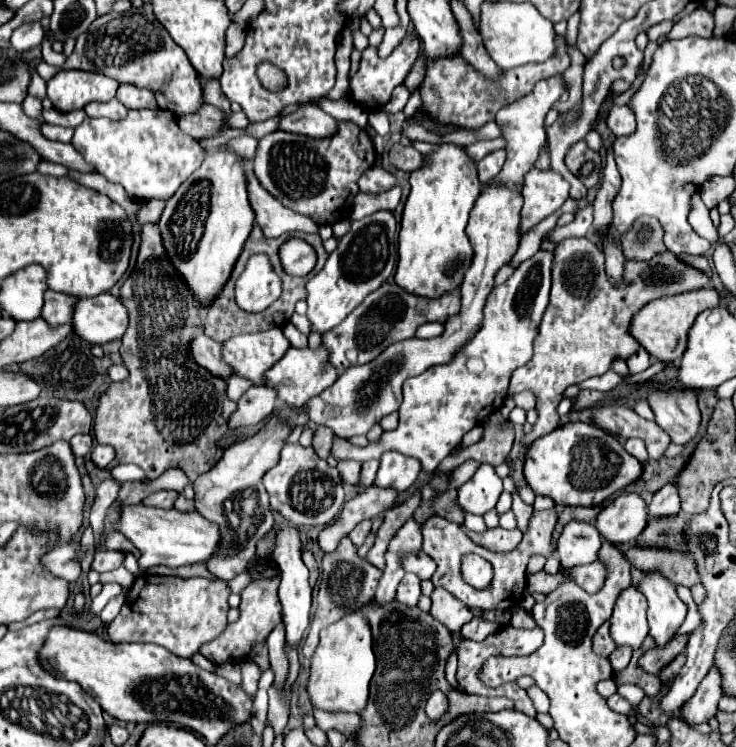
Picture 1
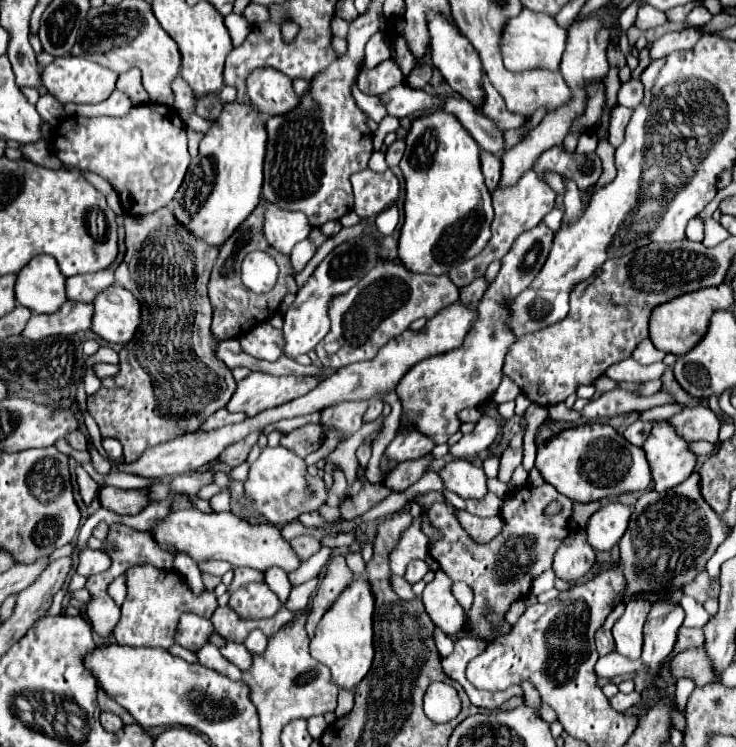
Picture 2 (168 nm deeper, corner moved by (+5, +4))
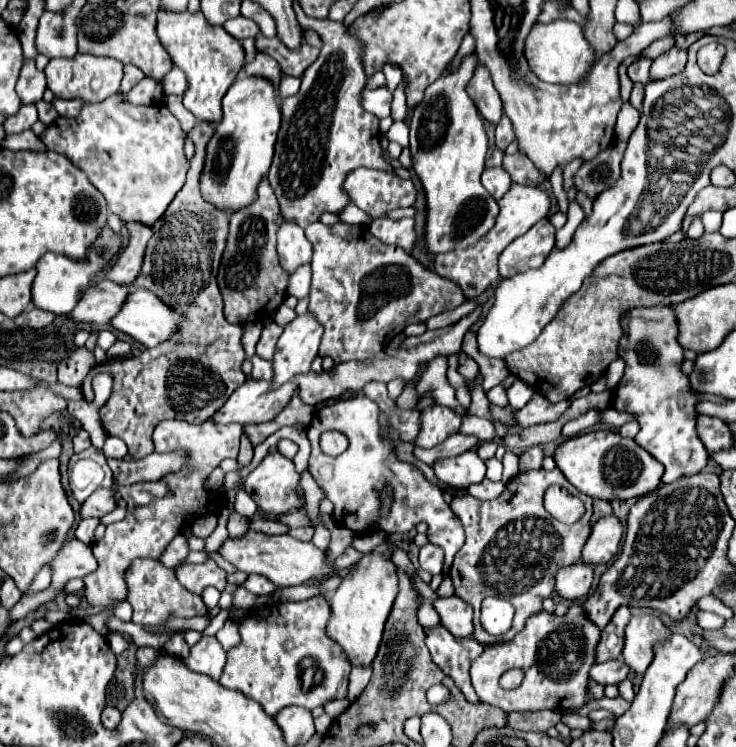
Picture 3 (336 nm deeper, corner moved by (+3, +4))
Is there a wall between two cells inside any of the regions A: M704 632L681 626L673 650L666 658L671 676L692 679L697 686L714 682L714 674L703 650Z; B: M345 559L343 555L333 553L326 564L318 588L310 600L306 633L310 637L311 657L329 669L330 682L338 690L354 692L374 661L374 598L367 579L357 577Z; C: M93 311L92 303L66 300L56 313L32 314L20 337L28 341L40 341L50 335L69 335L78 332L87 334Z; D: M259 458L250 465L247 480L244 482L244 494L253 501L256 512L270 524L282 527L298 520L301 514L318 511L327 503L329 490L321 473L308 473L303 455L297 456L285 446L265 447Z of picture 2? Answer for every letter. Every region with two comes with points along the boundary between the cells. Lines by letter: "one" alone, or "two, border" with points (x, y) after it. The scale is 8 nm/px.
A: two, border (702, 649), (700, 647), (687, 647), (667, 661)
B: two, border (356, 576), (318, 620), (312, 638)
C: one
D: one

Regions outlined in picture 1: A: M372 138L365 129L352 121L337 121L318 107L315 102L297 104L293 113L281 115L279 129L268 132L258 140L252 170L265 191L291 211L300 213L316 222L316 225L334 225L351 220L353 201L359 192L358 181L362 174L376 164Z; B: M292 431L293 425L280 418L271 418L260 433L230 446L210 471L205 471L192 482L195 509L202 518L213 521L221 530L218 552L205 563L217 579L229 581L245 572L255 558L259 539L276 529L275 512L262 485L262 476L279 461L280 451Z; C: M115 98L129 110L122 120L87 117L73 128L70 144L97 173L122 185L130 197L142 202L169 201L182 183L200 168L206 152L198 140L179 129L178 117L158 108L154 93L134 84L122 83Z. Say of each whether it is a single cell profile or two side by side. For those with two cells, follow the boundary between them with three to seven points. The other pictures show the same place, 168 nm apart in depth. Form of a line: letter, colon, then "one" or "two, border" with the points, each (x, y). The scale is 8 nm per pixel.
A: two, border (337, 121), (336, 131), (332, 135), (327, 136), (303, 135), (279, 129)
B: one
C: two, border (157, 108), (143, 108), (129, 110)

